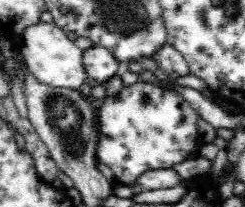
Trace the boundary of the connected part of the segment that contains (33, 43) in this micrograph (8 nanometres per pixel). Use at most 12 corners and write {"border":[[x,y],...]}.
{"border":[[54,22],[23,35],[39,83],[80,91],[92,83],[83,50]]}

